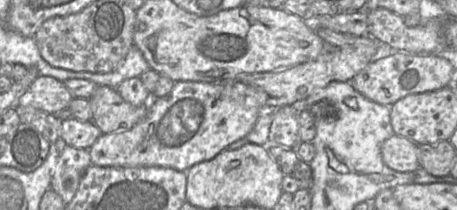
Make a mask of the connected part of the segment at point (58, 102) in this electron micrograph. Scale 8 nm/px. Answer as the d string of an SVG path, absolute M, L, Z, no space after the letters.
M38 75L18 98L17 106L31 106L55 114L67 109L73 98L65 82L50 75Z

